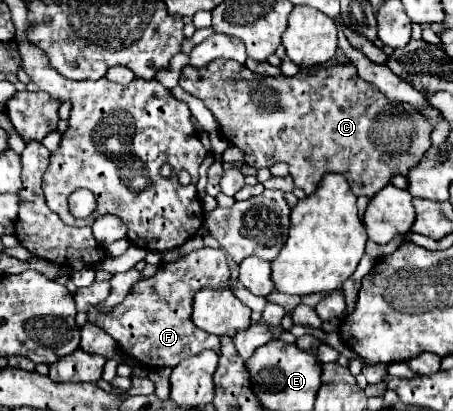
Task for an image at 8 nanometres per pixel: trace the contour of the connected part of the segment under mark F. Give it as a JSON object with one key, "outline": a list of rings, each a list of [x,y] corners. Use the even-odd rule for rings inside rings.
{"outline":[[[200,248],[174,262],[160,264],[152,278],[138,280],[130,294],[114,306],[110,312],[102,312],[94,306],[92,324],[110,334],[122,352],[146,368],[174,368],[184,358],[190,358],[202,350],[214,350],[220,354],[220,338],[200,328],[194,328],[190,320],[190,304],[198,290],[204,286],[220,286],[230,278],[228,258],[222,248]]]}

